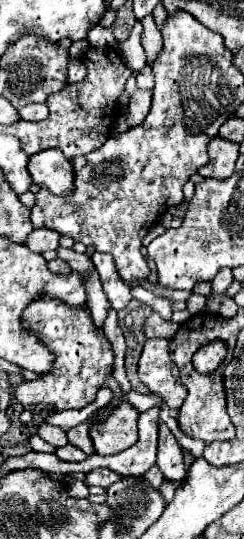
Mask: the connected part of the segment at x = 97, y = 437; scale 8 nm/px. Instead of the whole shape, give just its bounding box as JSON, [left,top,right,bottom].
[91,402,139,456]

